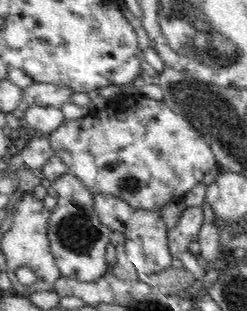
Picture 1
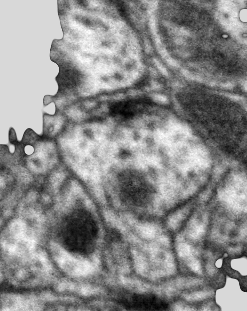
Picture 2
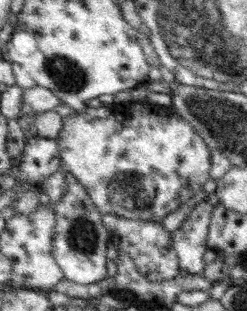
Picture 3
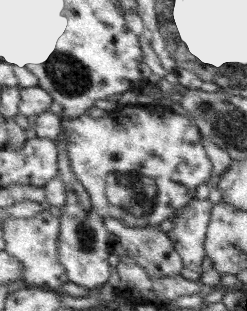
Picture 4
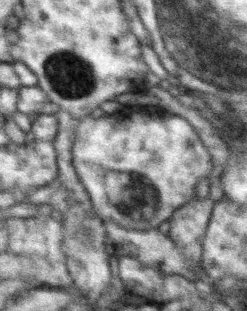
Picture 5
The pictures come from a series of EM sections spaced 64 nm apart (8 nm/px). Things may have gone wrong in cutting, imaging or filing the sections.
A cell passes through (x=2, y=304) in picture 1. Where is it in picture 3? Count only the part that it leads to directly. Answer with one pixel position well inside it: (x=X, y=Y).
(x=22, y=307)

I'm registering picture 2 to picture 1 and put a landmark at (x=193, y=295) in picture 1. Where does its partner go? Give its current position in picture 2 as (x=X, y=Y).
(x=198, y=300)

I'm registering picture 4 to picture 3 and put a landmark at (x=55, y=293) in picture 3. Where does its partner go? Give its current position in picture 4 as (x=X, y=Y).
(x=55, y=293)

